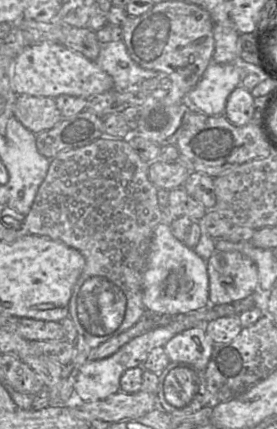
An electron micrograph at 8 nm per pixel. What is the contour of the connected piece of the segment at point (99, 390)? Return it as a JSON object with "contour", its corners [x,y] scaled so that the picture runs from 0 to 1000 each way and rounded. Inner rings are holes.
{"contour":[[[773,711],[740,716],[736,720],[700,725],[664,734],[628,737],[632,744],[592,760],[570,760],[520,779],[477,790],[437,809],[408,828],[350,839],[339,844],[310,844],[285,853],[267,874],[267,925],[285,937],[354,935],[386,928],[397,921],[419,918],[433,911],[433,881],[444,869],[473,858],[509,855],[527,839],[538,823],[563,811],[588,811],[588,807],[617,793],[628,783],[722,758],[747,758],[755,751],[801,739],[859,737],[845,713]]]}

